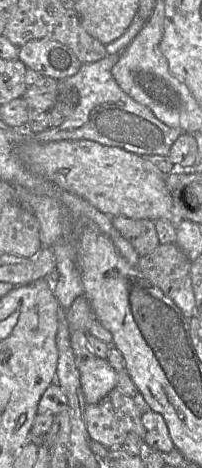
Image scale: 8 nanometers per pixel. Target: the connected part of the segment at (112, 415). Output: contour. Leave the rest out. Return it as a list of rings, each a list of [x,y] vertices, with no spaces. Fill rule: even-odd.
[[[113,389],[96,404],[86,404],[85,420],[89,436],[109,449],[122,447],[128,433],[135,433],[144,440],[146,430],[141,422],[141,412],[134,398]]]

